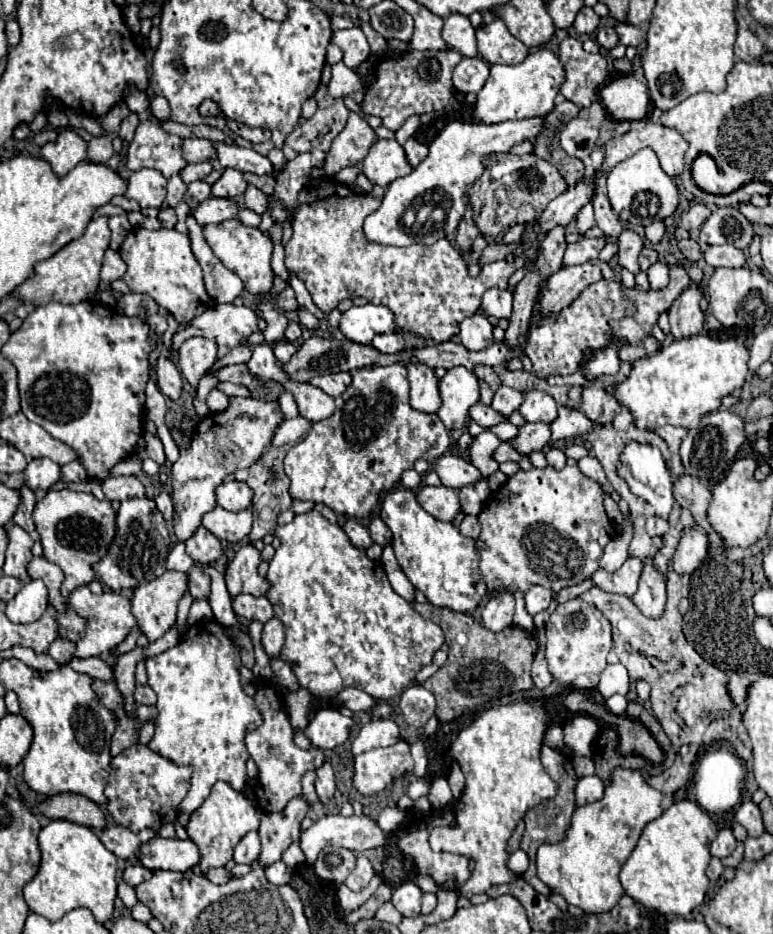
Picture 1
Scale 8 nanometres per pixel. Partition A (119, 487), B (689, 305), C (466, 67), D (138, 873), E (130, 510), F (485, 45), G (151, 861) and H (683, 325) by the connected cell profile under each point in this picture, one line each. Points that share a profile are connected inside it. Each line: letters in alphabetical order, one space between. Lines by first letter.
A
B H
C
D
E
F
G

